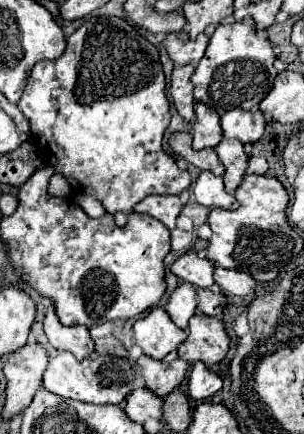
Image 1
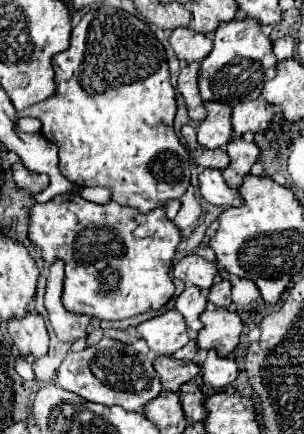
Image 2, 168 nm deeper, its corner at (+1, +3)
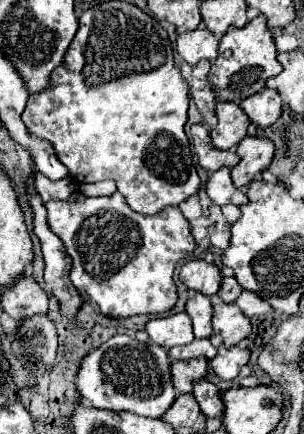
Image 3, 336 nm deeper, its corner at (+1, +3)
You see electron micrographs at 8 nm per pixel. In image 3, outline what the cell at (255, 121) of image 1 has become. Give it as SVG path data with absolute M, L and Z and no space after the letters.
M264 88L254 96L246 98L240 108L246 112L252 124L260 128L272 126L280 118L280 94L276 90Z

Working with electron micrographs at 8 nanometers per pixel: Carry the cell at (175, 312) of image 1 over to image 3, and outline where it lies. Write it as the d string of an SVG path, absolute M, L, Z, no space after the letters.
M190 290L188 302L186 302L186 314L192 318L194 324L194 336L196 338L208 338L212 334L212 304L208 296L202 292Z

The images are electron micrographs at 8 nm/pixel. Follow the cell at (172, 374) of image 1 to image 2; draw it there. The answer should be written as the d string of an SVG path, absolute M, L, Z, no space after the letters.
M158 356L154 360L154 368L160 374L162 386L170 392L178 392L184 382L196 378L196 374L200 372L200 366L196 362L180 362L172 356Z

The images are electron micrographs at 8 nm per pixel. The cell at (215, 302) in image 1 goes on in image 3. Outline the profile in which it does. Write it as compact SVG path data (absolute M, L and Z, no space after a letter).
M228 276L228 278L224 278L222 280L222 286L220 286L220 290L218 290L218 296L222 298L222 302L234 302L238 296L240 296L240 292L242 292L242 288L240 288L240 284L236 282L236 278L234 276Z

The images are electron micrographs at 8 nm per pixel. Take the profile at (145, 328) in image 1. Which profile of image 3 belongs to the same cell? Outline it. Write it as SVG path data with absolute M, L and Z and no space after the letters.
M186 312L172 314L166 318L154 318L146 324L146 332L148 332L150 340L162 348L190 344L194 340L192 322Z

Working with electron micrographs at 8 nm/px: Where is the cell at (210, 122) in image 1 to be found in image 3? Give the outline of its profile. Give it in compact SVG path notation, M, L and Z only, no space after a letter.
M218 102L216 116L218 116L218 124L216 124L216 128L210 130L214 148L218 148L218 150L236 148L238 142L246 136L248 116L234 102Z

